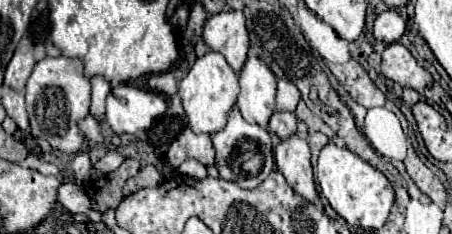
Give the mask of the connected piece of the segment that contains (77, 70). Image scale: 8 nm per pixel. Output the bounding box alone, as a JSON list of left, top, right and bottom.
[24,55,90,153]

